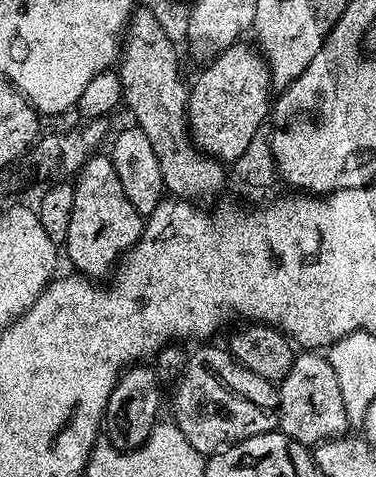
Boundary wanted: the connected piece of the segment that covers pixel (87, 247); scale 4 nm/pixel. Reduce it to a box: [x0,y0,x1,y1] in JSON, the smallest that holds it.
[65,155,145,278]

